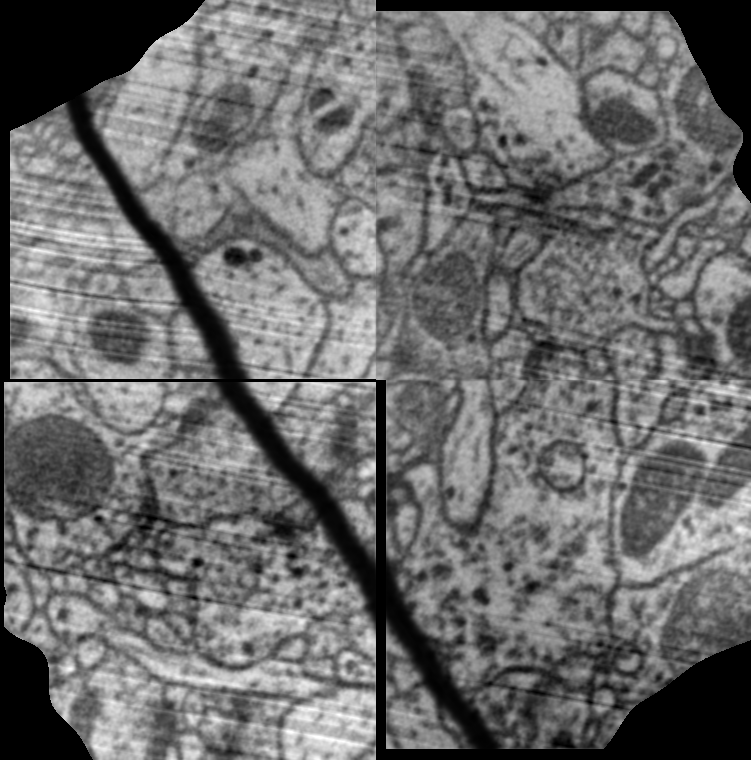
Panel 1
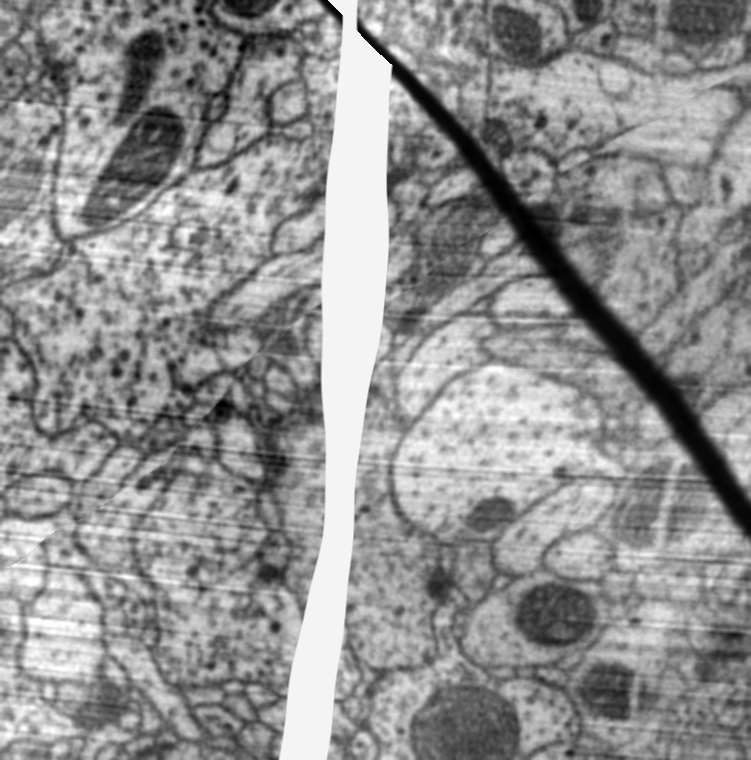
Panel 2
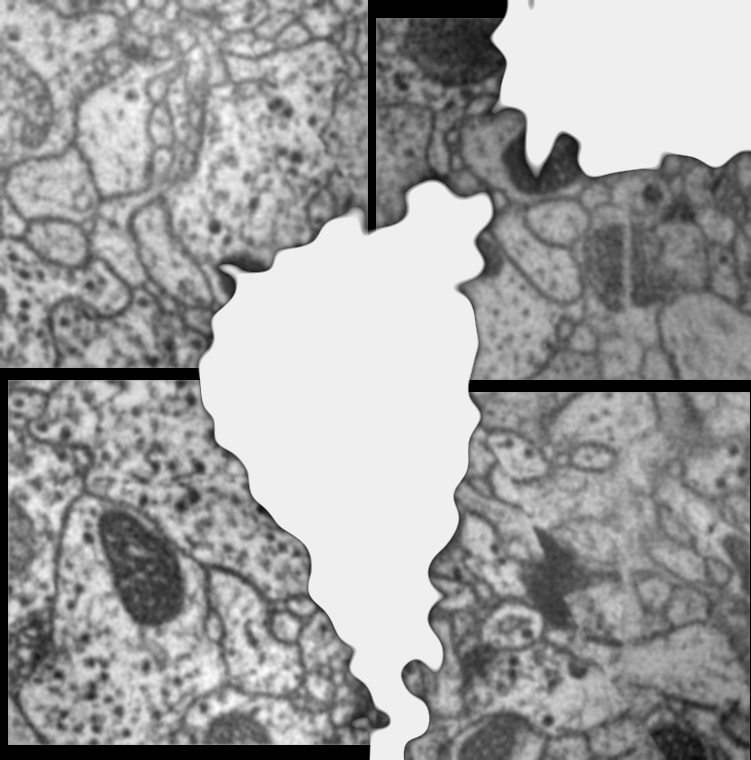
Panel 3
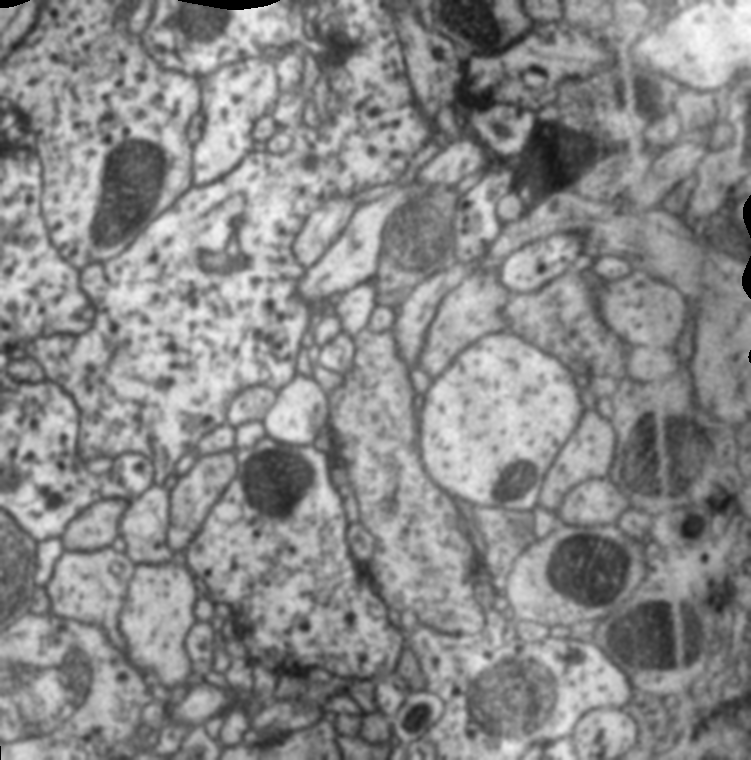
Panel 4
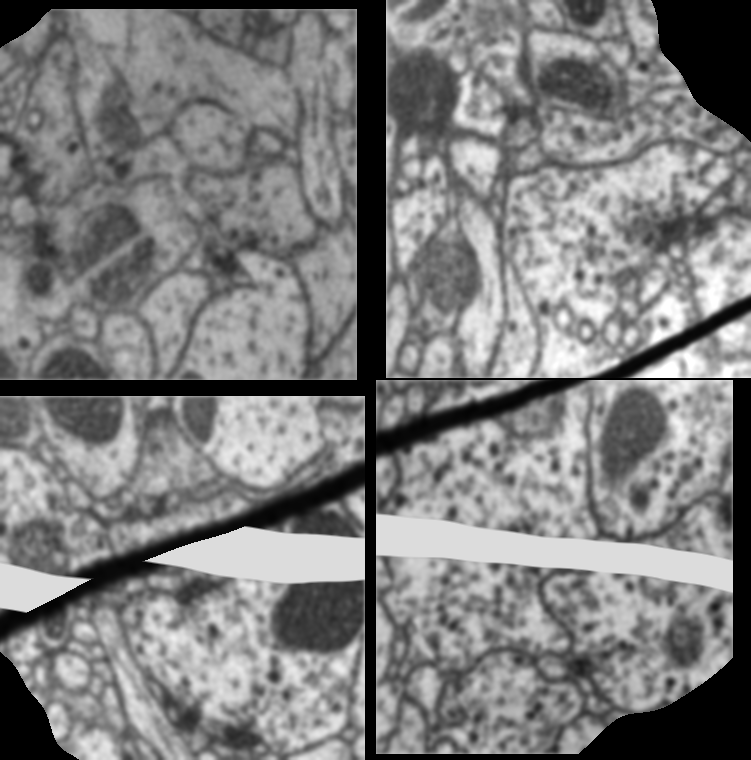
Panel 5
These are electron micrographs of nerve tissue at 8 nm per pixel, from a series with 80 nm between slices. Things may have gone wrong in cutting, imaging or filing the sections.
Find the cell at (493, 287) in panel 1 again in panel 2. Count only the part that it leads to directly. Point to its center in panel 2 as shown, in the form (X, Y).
(458, 183)

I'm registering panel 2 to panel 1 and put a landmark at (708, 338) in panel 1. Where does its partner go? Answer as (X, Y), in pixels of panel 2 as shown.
(272, 26)

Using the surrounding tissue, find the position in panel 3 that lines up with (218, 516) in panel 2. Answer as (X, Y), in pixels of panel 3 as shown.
(259, 250)

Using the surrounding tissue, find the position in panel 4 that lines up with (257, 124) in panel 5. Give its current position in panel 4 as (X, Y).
(633, 268)

